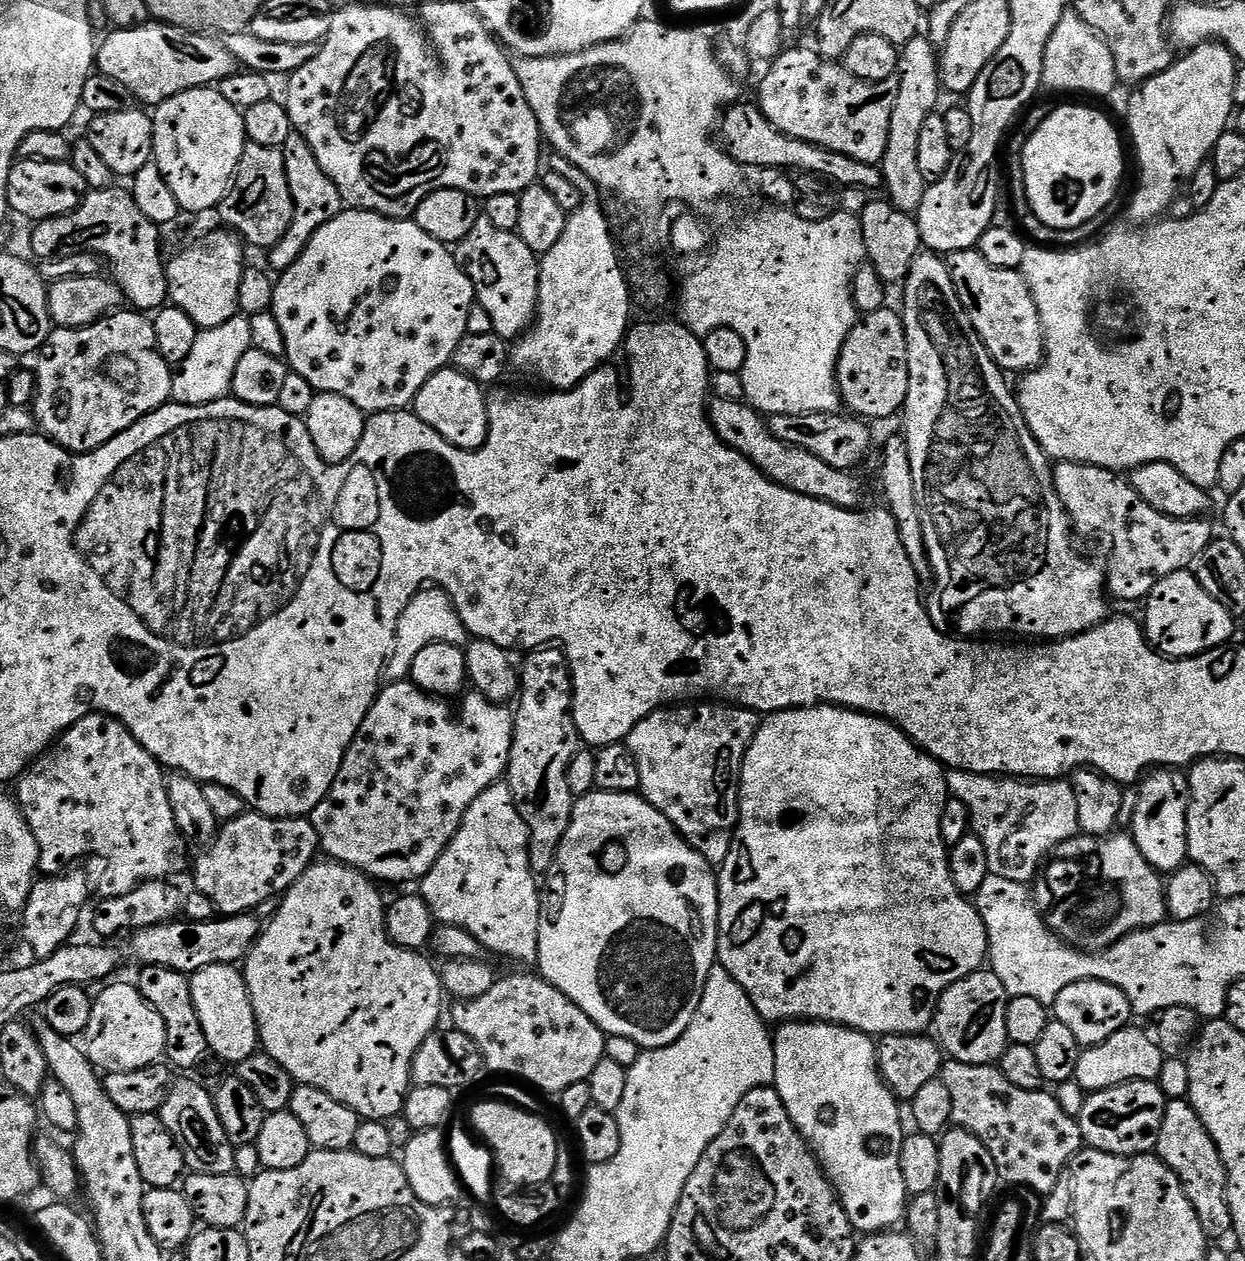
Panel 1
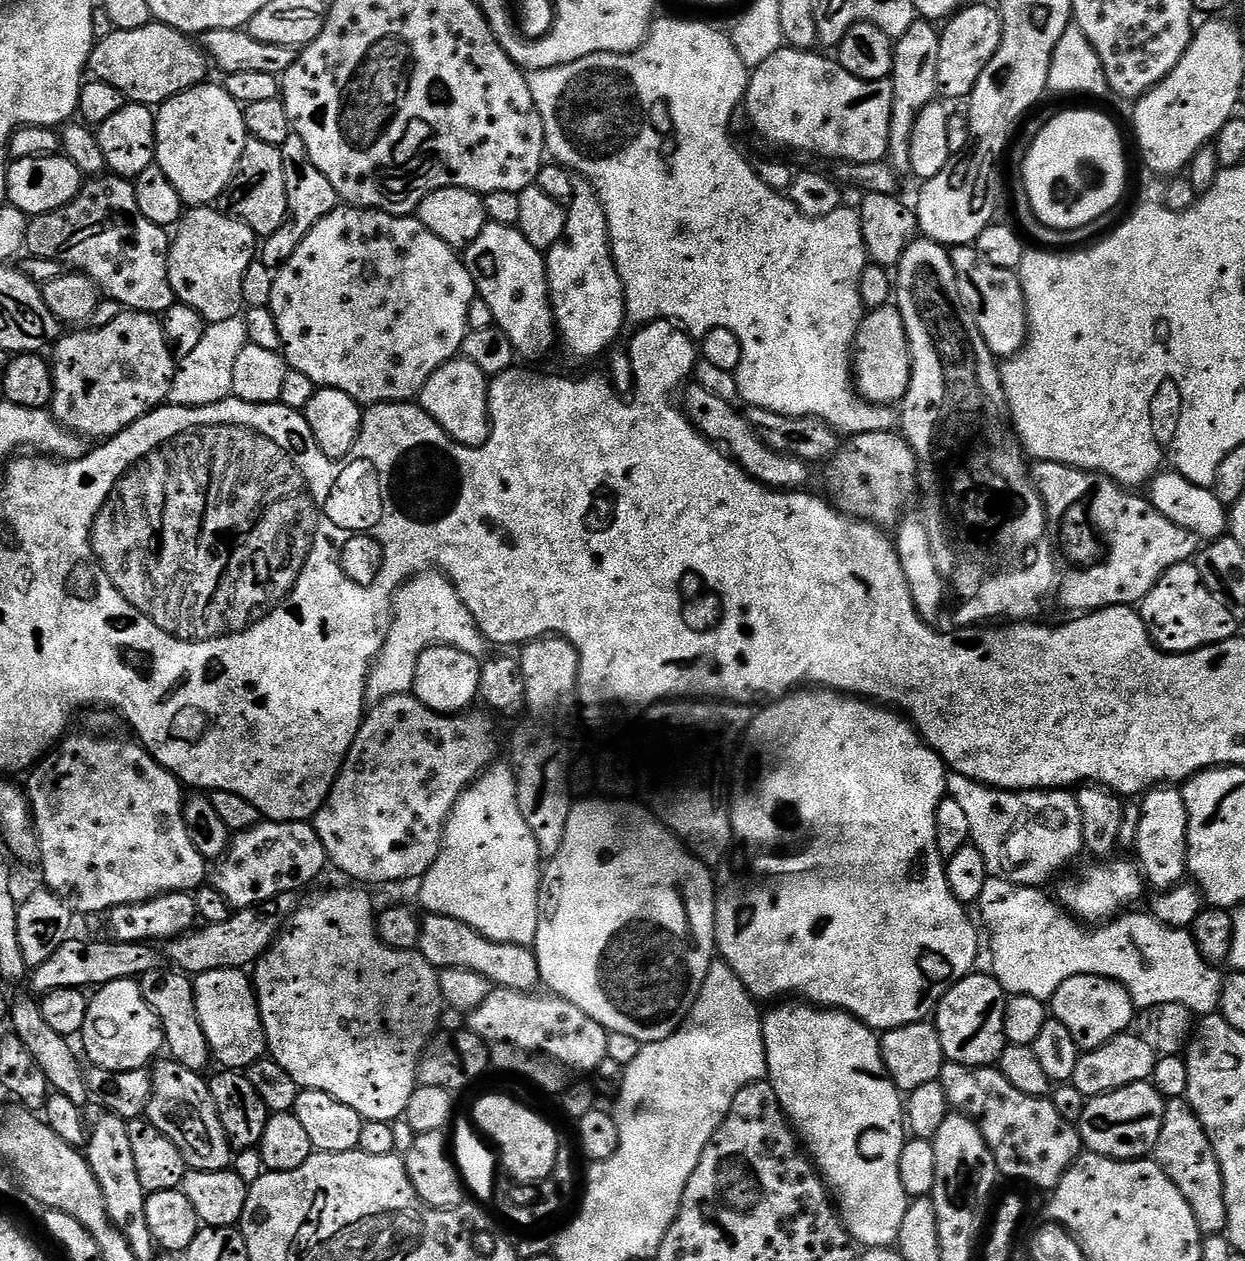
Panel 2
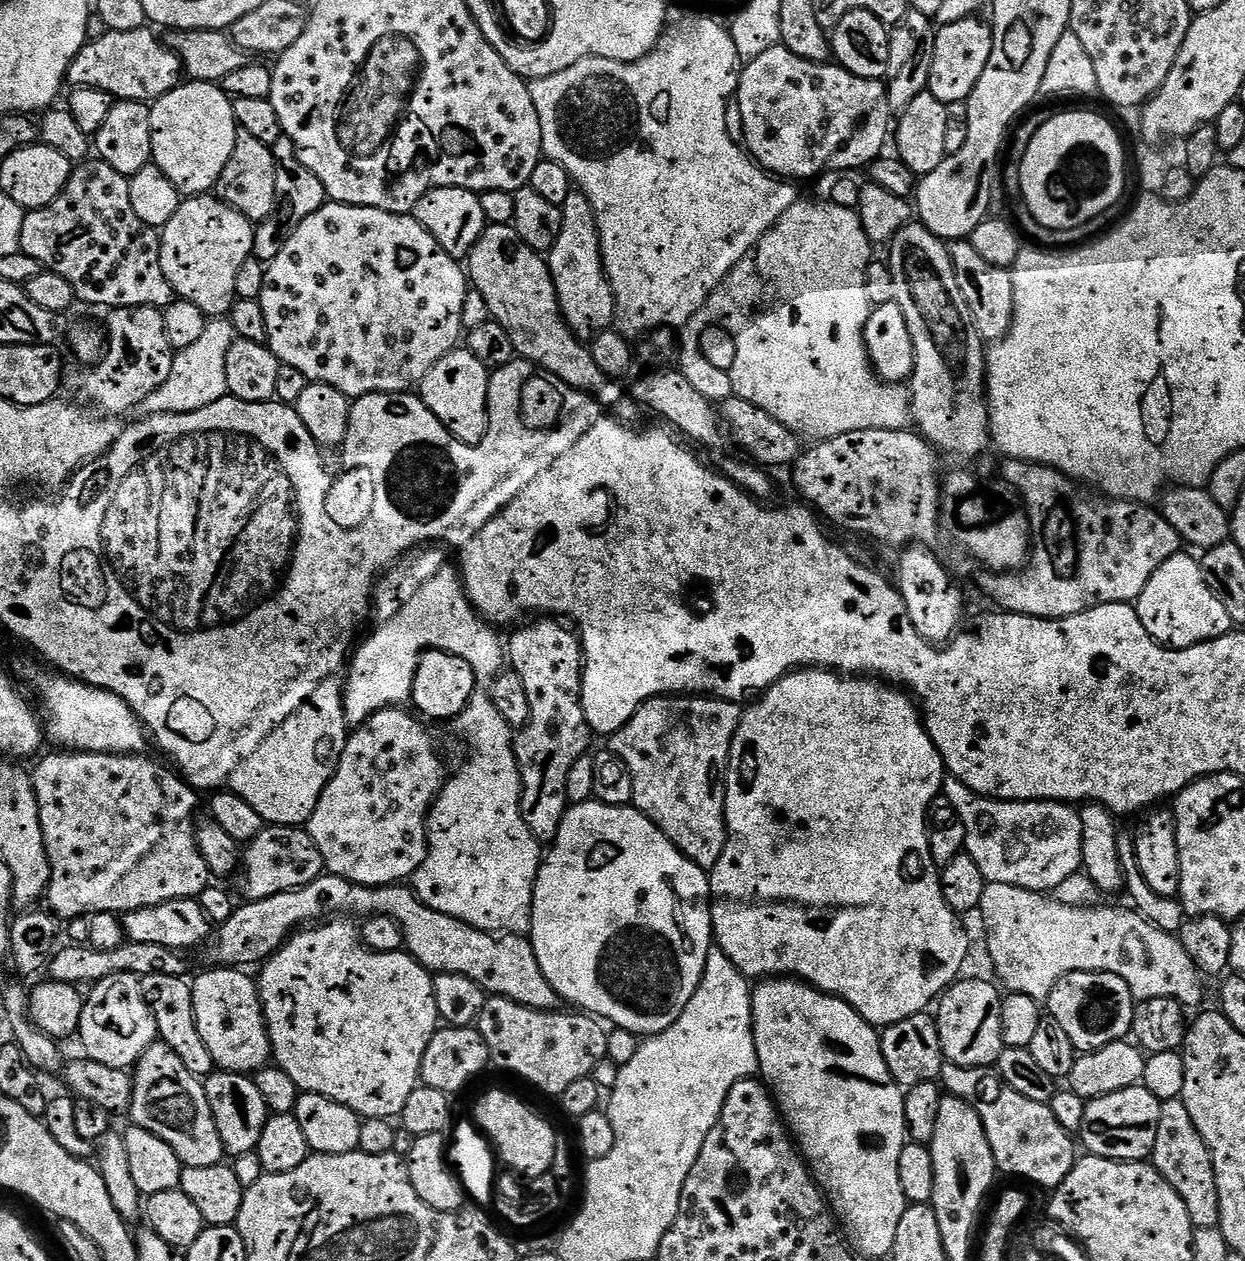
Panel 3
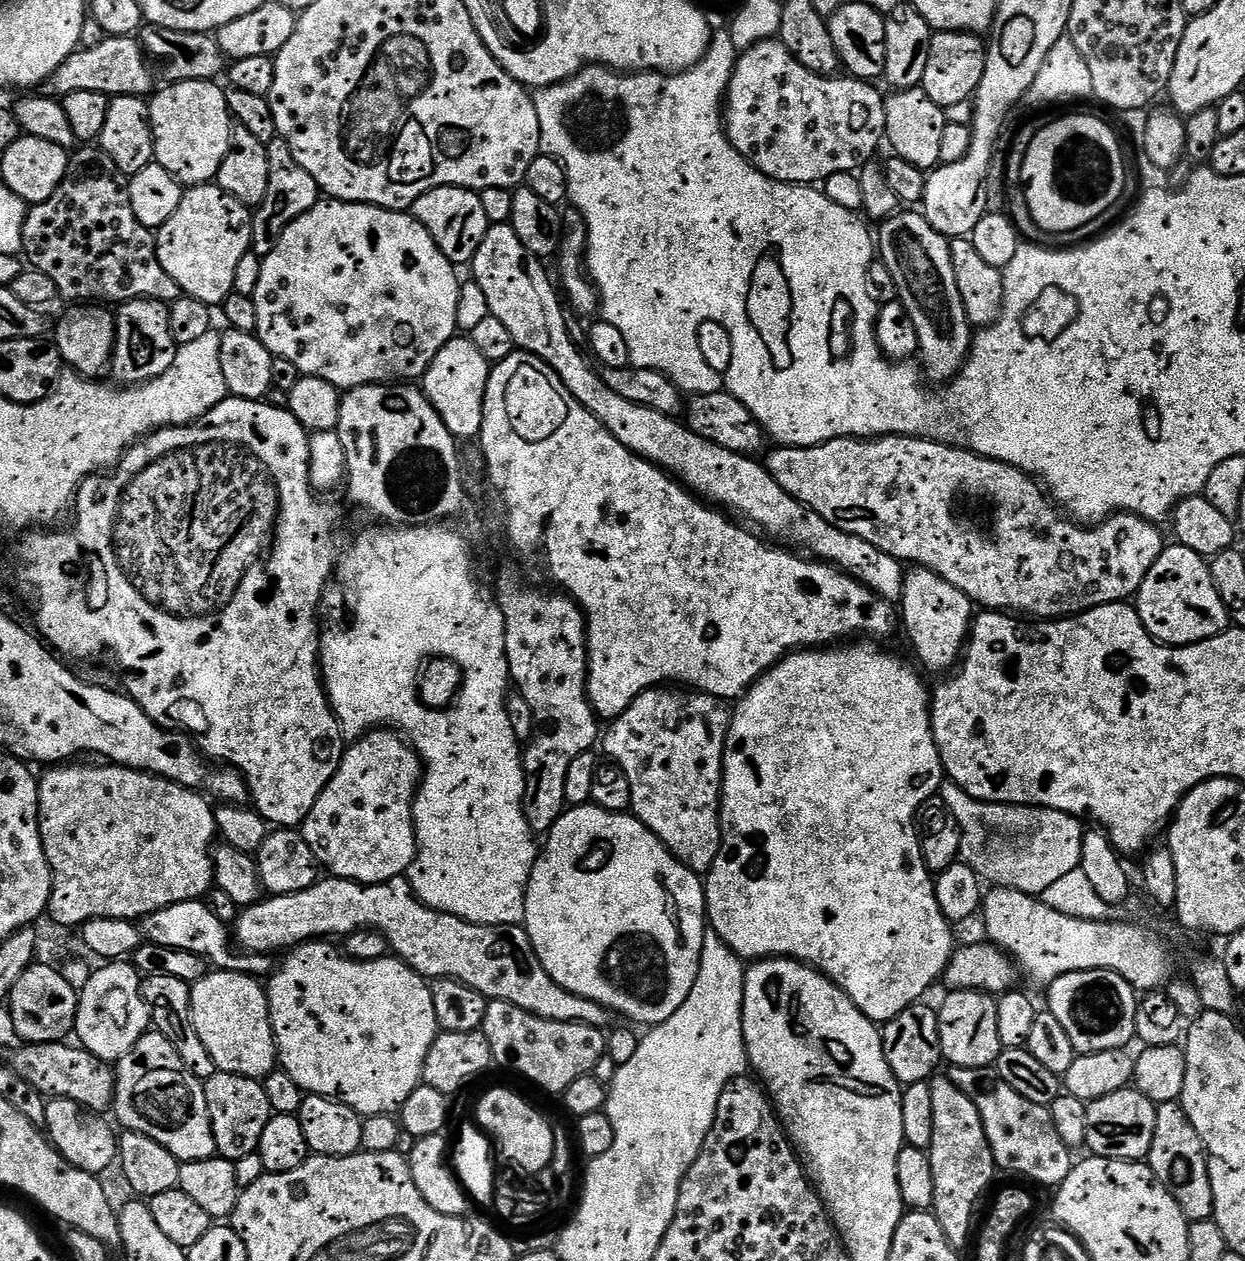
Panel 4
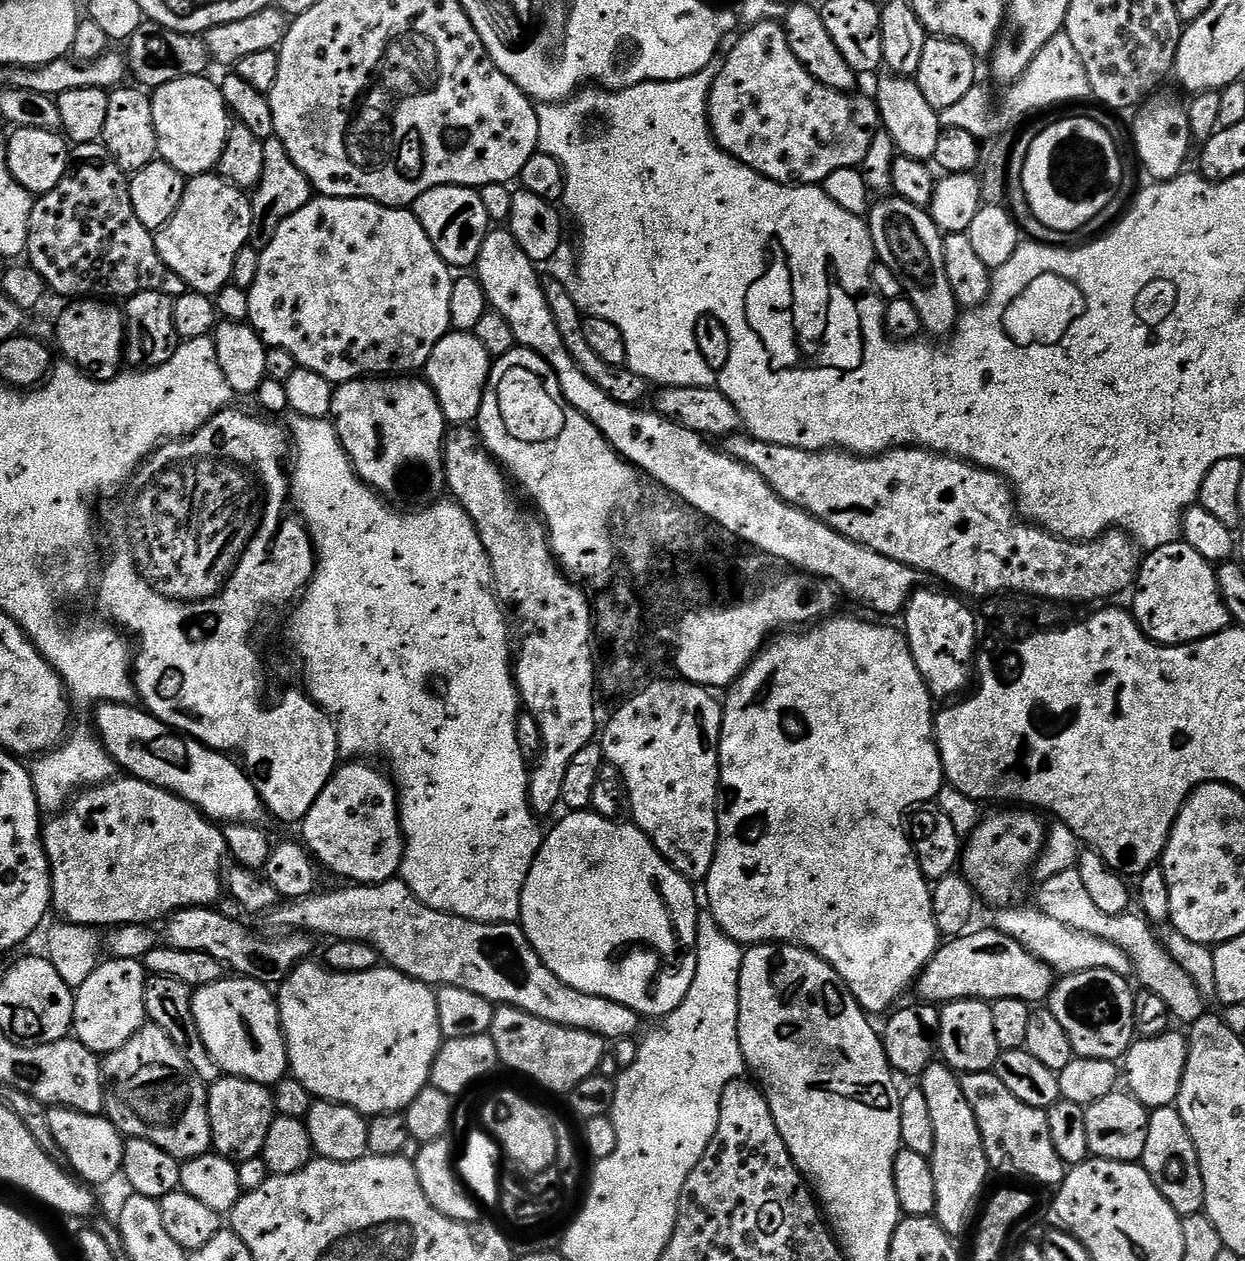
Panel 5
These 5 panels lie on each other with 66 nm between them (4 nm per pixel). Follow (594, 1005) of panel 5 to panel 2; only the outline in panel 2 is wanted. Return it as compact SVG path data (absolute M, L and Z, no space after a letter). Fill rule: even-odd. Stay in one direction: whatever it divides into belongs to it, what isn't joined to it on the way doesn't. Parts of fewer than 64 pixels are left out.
M287 892L277 896L274 902L263 905L262 910L242 908L233 911L232 916L226 918L226 922L196 926L192 931L184 932L181 936L175 936L173 940L167 941L168 956L173 960L171 963L185 974L199 974L219 968L247 969L255 965L268 951L268 947L276 941L281 931L280 923L283 920L285 923L286 918L291 917L297 907L297 893ZM425 915L420 921L418 951L424 961L437 970L442 968L474 970L474 974L482 974L482 978L486 978L498 988L532 992L535 984L541 983L536 954L532 948L496 944L490 938L478 934L478 930L466 926L466 922L458 922L458 918Z

